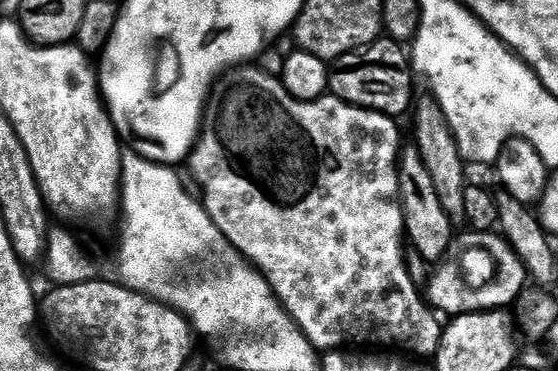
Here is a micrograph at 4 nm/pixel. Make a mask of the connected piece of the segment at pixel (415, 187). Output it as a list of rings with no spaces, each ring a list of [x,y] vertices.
[[[406,148],[399,158],[401,175],[401,208],[405,210],[405,231],[408,240],[421,257],[444,258],[455,238],[454,218],[445,209],[436,178],[426,163],[422,150]]]

